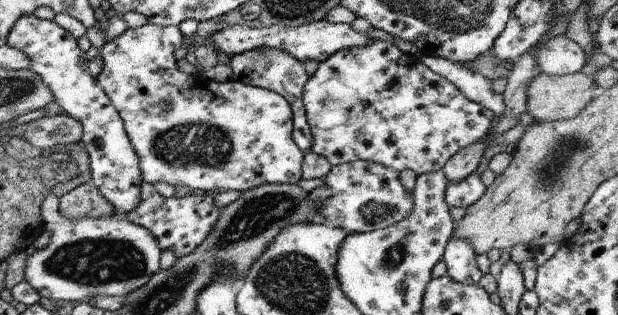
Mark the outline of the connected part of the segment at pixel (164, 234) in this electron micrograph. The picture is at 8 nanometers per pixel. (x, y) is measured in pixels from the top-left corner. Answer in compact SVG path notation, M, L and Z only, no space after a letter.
M141 181L140 202L126 214L126 219L148 230L152 238L156 240L160 251L168 248L176 258L182 258L190 254L203 238L211 234L212 226L214 226L214 221L218 220L221 209L214 205L214 196L215 192L194 193L190 191L190 194L185 196L166 198L158 194L152 183Z

